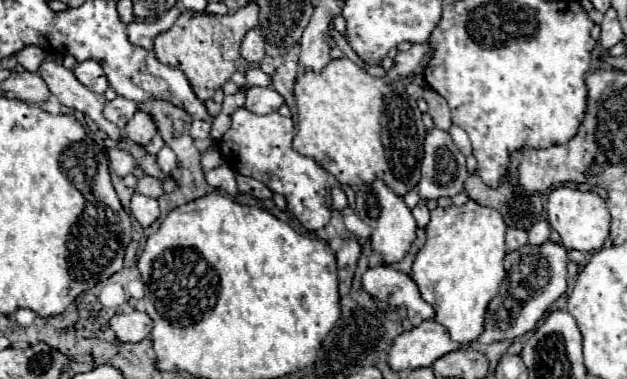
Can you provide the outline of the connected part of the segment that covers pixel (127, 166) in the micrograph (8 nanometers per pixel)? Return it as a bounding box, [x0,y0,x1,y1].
[108,147,136,177]

